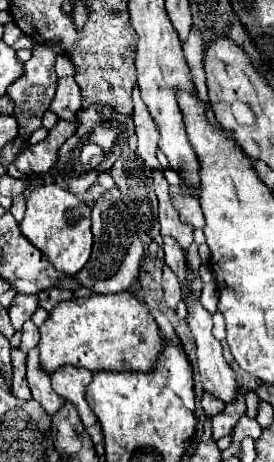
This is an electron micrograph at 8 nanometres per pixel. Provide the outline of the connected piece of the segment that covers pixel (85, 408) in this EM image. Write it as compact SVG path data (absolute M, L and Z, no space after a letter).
M64 366L62 370L56 370L54 374L50 374L52 378L52 388L58 396L62 396L66 402L72 402L78 410L78 416L86 428L86 432L90 434L90 440L94 444L102 442L102 430L98 426L98 420L94 418L84 392L88 388L88 384L92 382L92 372L90 370L78 370L76 366Z

